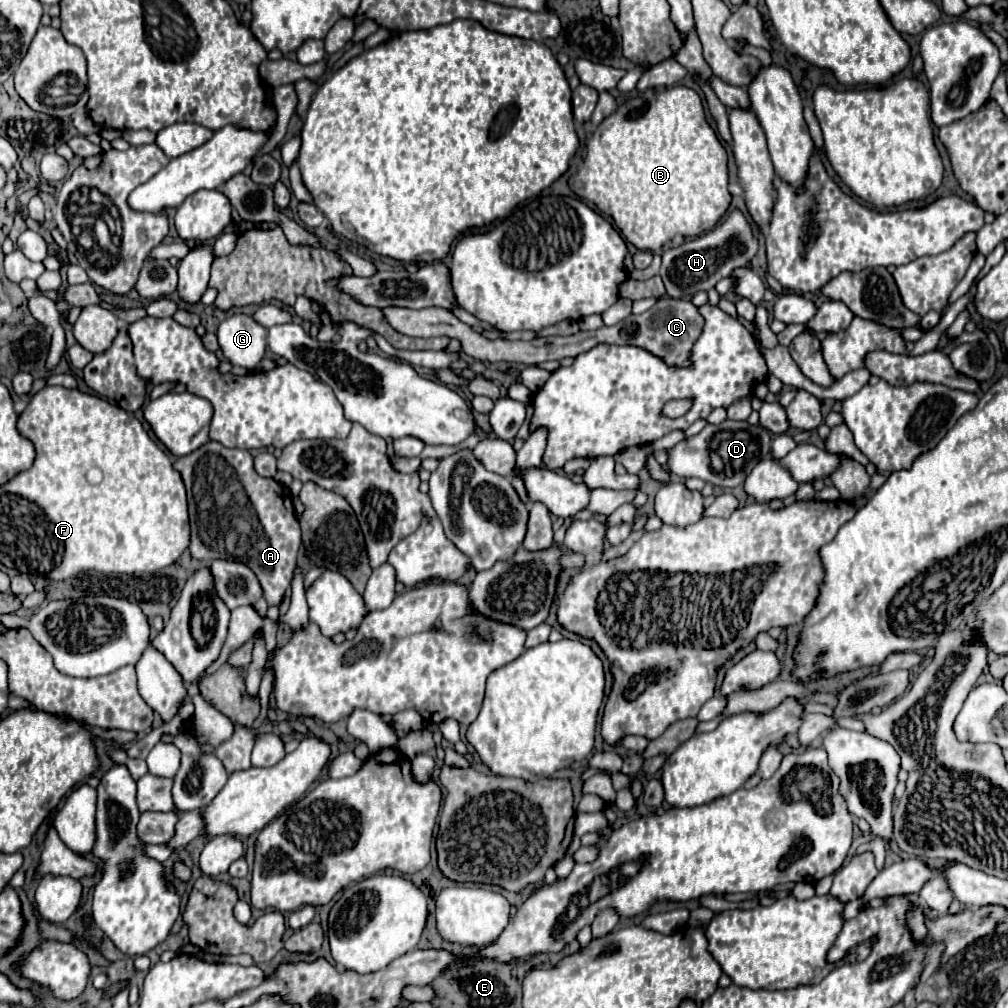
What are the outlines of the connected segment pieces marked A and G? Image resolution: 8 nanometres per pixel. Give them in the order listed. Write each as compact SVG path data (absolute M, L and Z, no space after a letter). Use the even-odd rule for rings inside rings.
M208 441L194 453L176 459L174 469L180 471L188 489L192 525L188 549L192 557L200 561L240 561L248 565L256 573L268 605L280 605L284 591L290 587L300 549L300 525L290 489L274 479L260 477L250 451L228 449L216 441ZM248 501L256 517L248 517Z
M232 315L218 327L218 343L230 363L254 371L264 357L266 329L250 315Z

